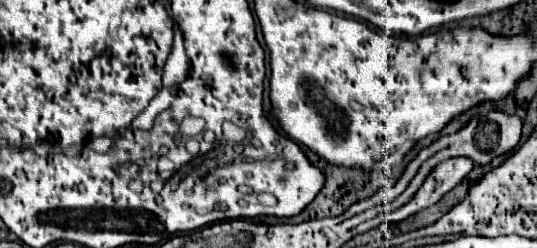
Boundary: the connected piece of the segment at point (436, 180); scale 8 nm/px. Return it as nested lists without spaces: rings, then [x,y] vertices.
[[[463,156],[447,158],[441,164],[437,164],[425,178],[423,186],[415,192],[415,196],[405,206],[401,206],[401,220],[417,214],[423,208],[437,204],[449,190],[453,190],[465,178],[465,174],[471,172],[471,168],[471,158]]]

